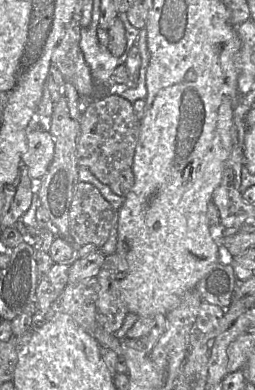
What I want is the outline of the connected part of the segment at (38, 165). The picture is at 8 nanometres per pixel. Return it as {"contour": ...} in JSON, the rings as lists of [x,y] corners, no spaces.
{"contour":[[[37,129],[27,133],[27,150],[21,161],[31,179],[41,179],[48,171],[54,157],[55,144],[49,131]]]}

